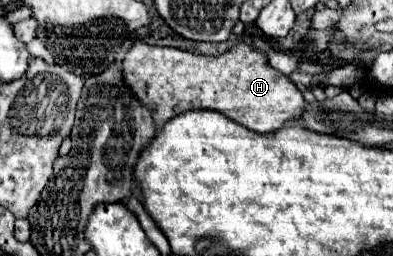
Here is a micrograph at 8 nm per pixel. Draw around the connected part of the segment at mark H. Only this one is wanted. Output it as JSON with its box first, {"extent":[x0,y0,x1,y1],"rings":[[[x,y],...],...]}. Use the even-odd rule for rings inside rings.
{"extent":[121,41,305,133],"rings":[[[135,41],[121,63],[121,73],[123,73],[123,81],[127,83],[127,87],[131,87],[135,99],[139,99],[145,107],[151,107],[151,115],[155,119],[157,131],[169,119],[177,117],[179,113],[209,109],[209,111],[227,115],[227,119],[247,127],[255,133],[273,133],[273,131],[281,129],[285,121],[297,119],[305,105],[301,91],[289,81],[289,77],[275,71],[269,65],[267,57],[263,53],[259,53],[257,49],[249,47],[247,43],[237,43],[227,53],[209,57],[209,55],[195,55],[195,53],[181,51],[181,49],[157,47],[157,45],[147,45],[143,41]]]}

